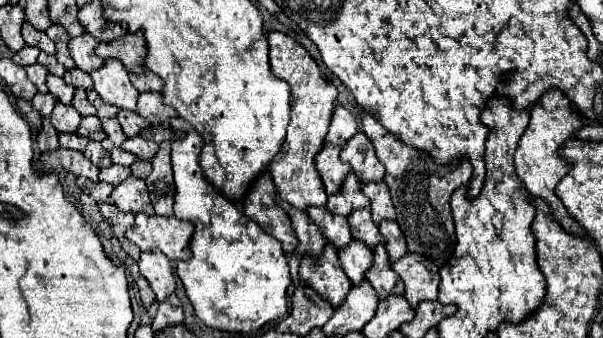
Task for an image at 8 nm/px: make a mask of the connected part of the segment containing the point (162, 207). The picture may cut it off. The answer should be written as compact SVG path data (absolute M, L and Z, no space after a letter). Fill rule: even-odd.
M160 145L158 153L152 157L152 171L146 177L146 185L150 191L150 199L154 211L158 215L170 217L174 203L174 179L172 179L172 163L168 145Z

